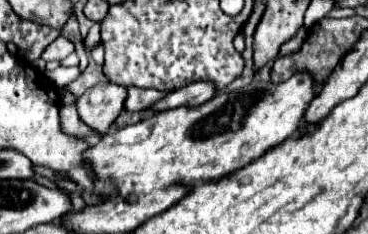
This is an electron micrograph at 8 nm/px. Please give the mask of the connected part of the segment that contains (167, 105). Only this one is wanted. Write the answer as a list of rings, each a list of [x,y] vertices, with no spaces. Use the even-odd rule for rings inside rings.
[[[197,81],[197,83],[191,83],[191,85],[185,85],[183,89],[177,89],[177,91],[171,91],[167,93],[163,99],[159,99],[151,111],[159,113],[159,111],[165,111],[165,109],[175,109],[175,107],[181,107],[181,105],[189,105],[189,107],[197,107],[205,101],[209,101],[211,97],[215,97],[215,85],[211,83],[205,83],[205,81]]]

